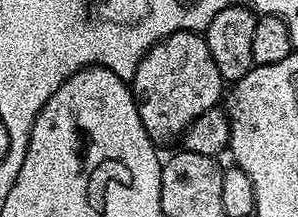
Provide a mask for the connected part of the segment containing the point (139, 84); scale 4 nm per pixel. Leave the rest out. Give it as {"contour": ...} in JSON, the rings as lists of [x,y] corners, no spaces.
{"contour":[[[176,31],[160,43],[154,44],[145,53],[138,65],[135,77],[130,80],[130,86],[146,133],[153,141],[161,141],[160,139],[172,139],[175,135],[176,138],[183,136],[184,130],[199,115],[217,106],[221,102],[226,83],[218,73],[218,65],[214,65],[214,57],[210,57],[208,42],[204,40],[203,34],[195,31]]]}

